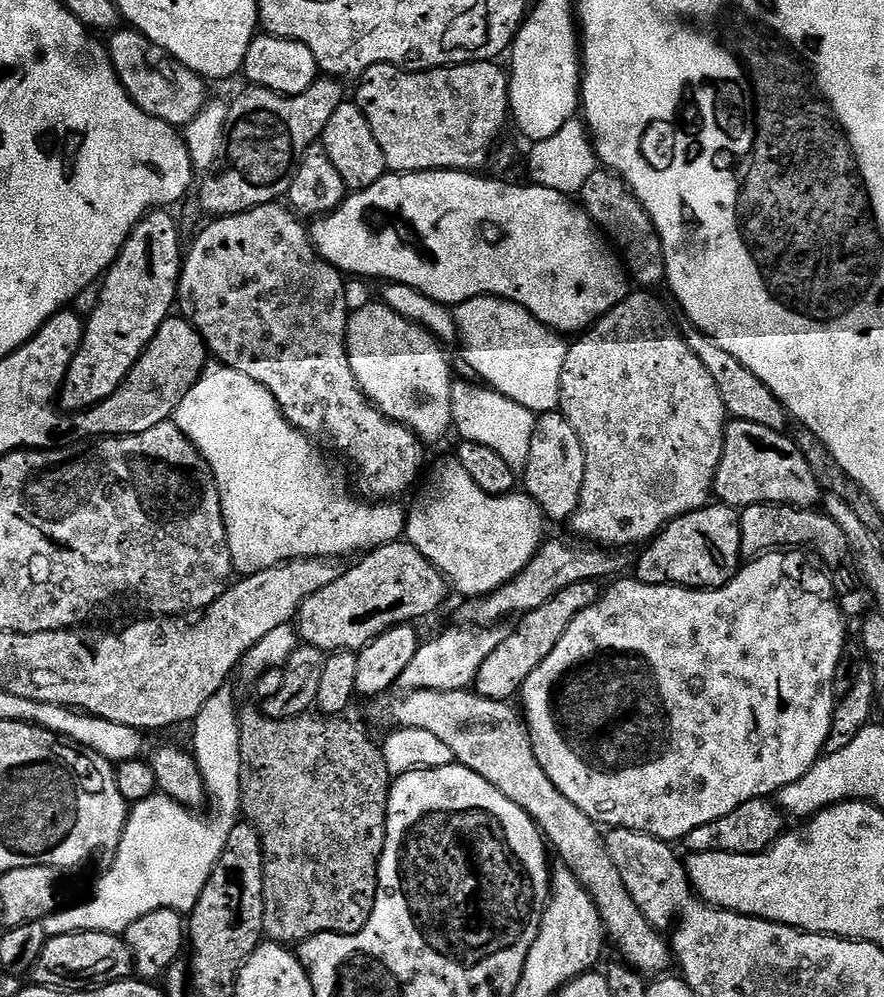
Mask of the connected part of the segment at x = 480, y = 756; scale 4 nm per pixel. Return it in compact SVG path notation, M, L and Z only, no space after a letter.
M418 690L400 694L393 704L380 703L384 702L373 703L376 704L372 708L374 719L380 720L384 715L388 715L392 716L393 725L401 728L417 728L426 730L426 734L434 734L434 738L439 738L445 746L450 746L455 763L466 766L482 778L486 778L486 782L490 782L494 790L502 790L502 794L506 794L510 802L522 806L522 810L530 814L530 818L538 825L545 841L550 845L551 851L555 855L556 852L560 855L559 863L572 871L574 878L578 878L578 882L586 890L586 894L590 894L594 906L598 906L598 914L604 923L607 939L611 947L613 944L620 951L619 959L623 963L648 978L659 977L667 973L664 971L668 967L673 967L674 957L669 941L659 932L661 929L649 922L642 914L642 910L638 910L638 906L634 904L634 898L630 898L626 890L626 882L622 882L622 874L618 874L618 866L614 866L610 858L610 850L606 850L605 833L601 825L595 824L590 817L582 814L582 810L578 810L578 806L574 806L574 802L570 802L570 798L566 798L566 794L562 794L562 790L558 790L558 786L554 786L554 782L546 778L546 770L542 770L532 749L532 737L528 734L528 725L522 719L521 713L511 708L513 705L509 701L482 698L472 690L459 692Z

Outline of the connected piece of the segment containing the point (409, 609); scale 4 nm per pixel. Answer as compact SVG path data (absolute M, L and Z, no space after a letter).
M407 542L383 544L356 562L353 568L345 567L338 582L306 598L300 608L298 636L307 647L320 648L325 654L362 649L378 634L438 611L450 593L441 572Z

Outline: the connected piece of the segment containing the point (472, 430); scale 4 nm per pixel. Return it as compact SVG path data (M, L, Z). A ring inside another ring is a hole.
M457 379L452 385L452 426L461 441L490 446L517 474L523 473L534 442L534 426L538 416L492 387L480 382Z

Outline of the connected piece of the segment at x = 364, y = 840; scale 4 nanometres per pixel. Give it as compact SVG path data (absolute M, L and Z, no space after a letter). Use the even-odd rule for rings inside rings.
M259 707L239 709L240 753L242 754L242 774L240 775L240 811L243 819L258 830L264 855L264 908L263 930L271 943L299 944L317 936L318 933L338 933L343 936L357 933L366 926L374 910L378 890L378 870L382 850L386 842L386 822L388 821L388 790L394 779L384 761L383 751L352 720L344 720L343 715L325 716L305 714L275 720L264 715Z

